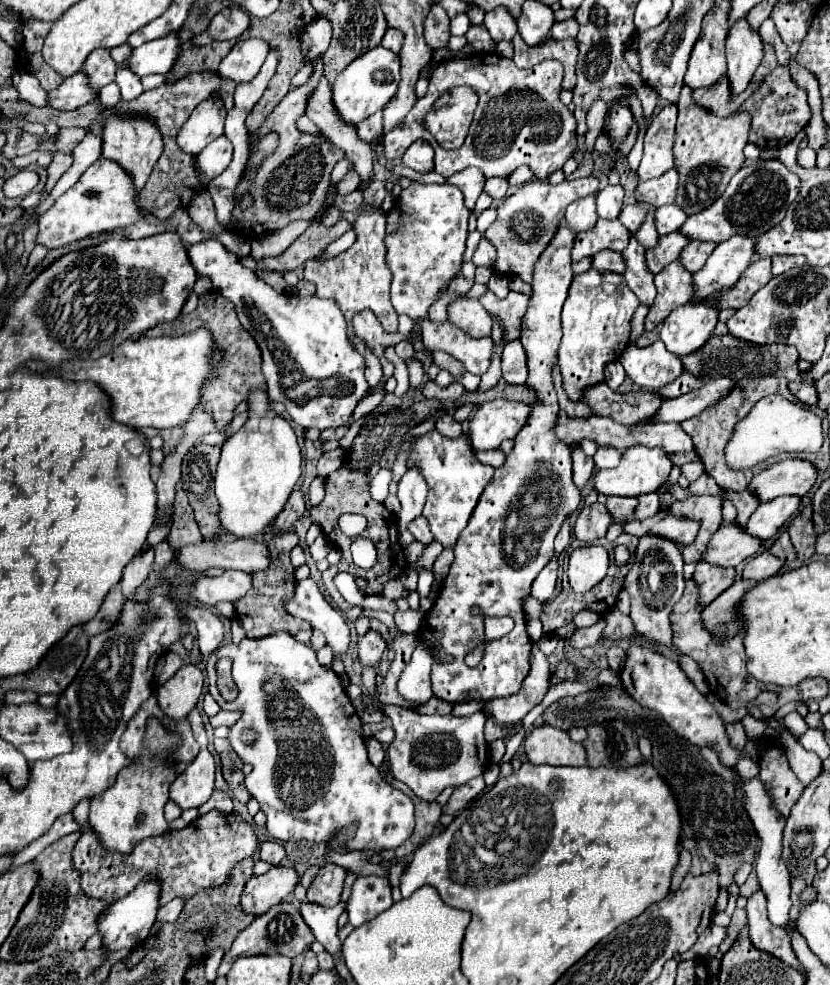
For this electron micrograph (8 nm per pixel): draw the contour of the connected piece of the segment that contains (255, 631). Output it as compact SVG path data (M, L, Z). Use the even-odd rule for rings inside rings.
M287 531L285 535L277 535L277 537L271 537L267 541L267 547L269 547L269 559L271 559L271 567L263 569L263 571L257 571L257 573L249 573L251 575L251 581L253 581L253 587L249 589L249 593L233 603L235 605L235 611L237 611L237 619L239 623L243 625L243 629L247 631L247 637L249 639L257 639L257 637L267 637L267 635L273 635L273 633L279 633L279 631L285 631L285 633L291 633L295 635L297 631L301 629L311 629L311 625L303 619L297 619L297 617L291 617L285 609L283 609L283 603L293 597L293 589L295 589L295 567L289 563L289 551L299 543L299 537L291 531Z

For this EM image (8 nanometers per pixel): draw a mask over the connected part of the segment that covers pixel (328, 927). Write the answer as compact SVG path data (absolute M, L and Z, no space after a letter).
M347 901L340 902L335 907L321 907L315 903L301 903L301 915L315 939L325 947L325 951L333 957L341 957L341 941L337 937L337 917L347 908Z

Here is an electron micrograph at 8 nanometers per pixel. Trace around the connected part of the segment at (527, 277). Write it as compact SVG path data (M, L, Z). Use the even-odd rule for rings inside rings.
M595 177L563 181L559 185L551 185L549 181L529 181L523 183L511 197L505 199L503 205L497 207L495 223L485 231L485 237L497 249L495 269L503 275L517 275L523 283L531 283L533 279L533 265L543 249L553 239L559 221L565 215L569 203L597 193L599 181Z

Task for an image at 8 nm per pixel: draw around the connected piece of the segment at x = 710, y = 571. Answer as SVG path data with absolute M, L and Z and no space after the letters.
M697 563L695 575L693 575L695 583L699 585L699 605L709 605L715 597L719 597L727 587L733 585L735 581L735 569L729 567L717 567L717 565L709 565L709 563Z

